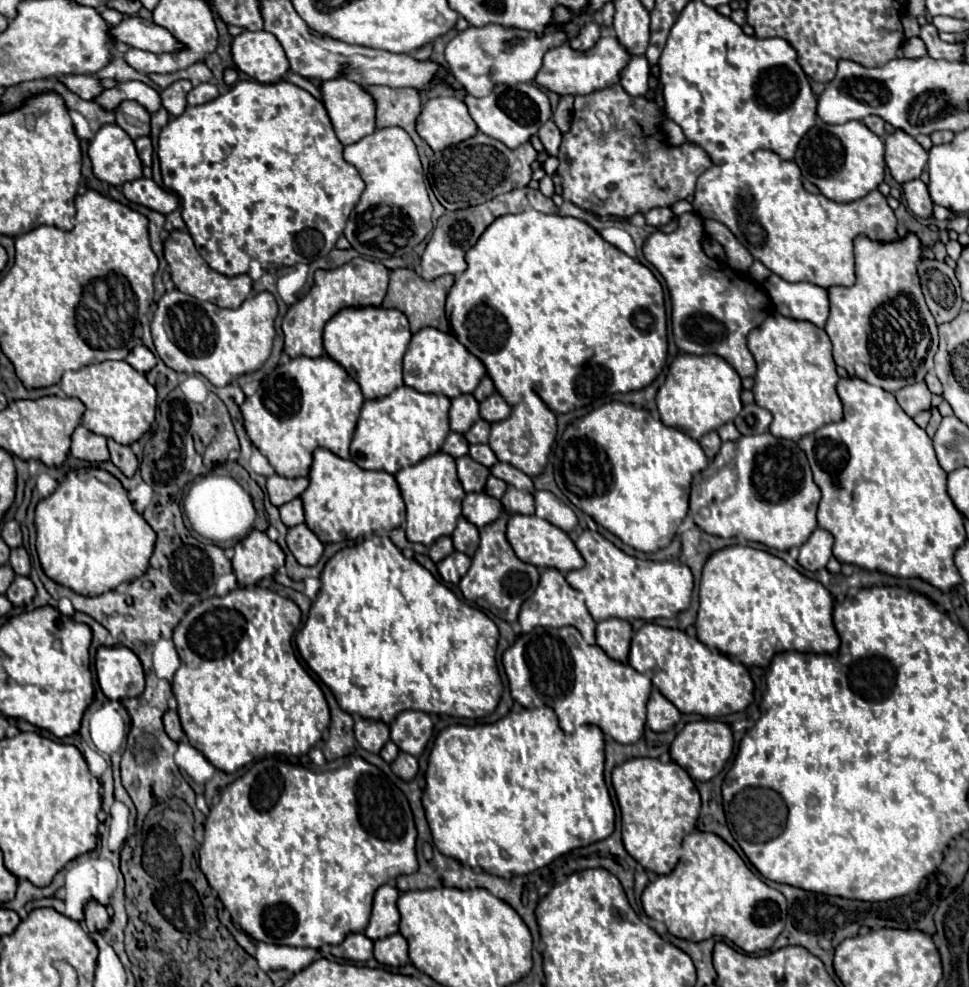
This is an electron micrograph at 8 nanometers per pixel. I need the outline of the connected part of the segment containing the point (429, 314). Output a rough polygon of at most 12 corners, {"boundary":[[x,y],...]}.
{"boundary":[[412,269],[390,271],[384,309],[400,309],[412,333],[448,333],[444,301],[452,275],[426,283]]}

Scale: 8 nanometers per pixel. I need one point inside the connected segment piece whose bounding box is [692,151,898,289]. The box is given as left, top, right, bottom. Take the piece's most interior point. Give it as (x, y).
(801, 237)

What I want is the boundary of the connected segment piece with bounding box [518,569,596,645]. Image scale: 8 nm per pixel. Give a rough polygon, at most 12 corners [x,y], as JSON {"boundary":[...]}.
{"boundary":[[556,569],[542,571],[522,605],[522,633],[576,627],[594,643],[584,595]]}

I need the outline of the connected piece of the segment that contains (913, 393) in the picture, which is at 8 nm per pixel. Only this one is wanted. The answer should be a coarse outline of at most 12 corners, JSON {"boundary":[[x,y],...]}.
{"boundary":[[924,383],[900,389],[896,397],[904,413],[928,411],[932,395]]}

